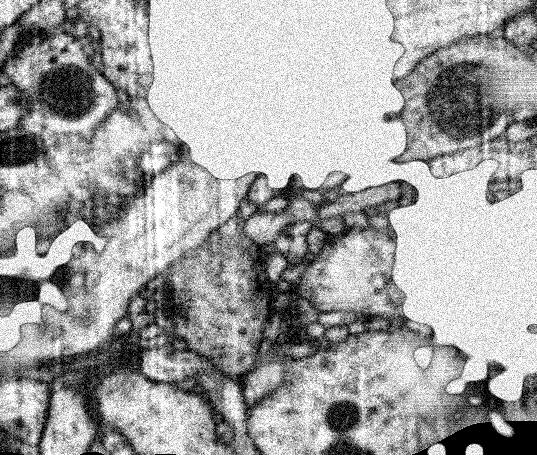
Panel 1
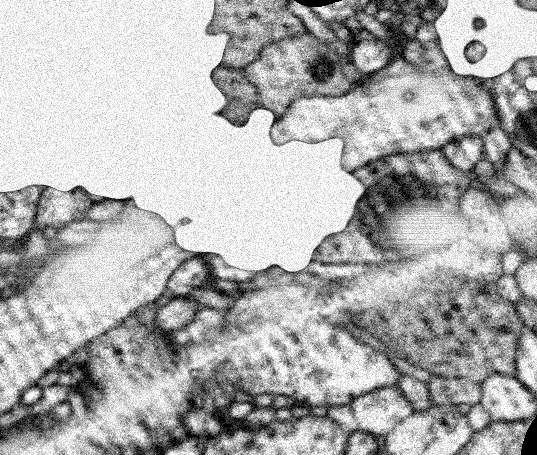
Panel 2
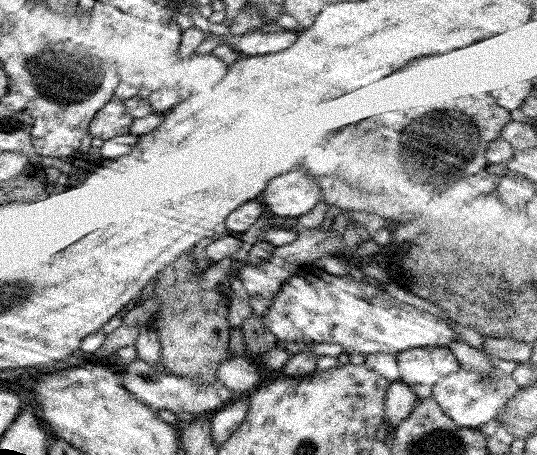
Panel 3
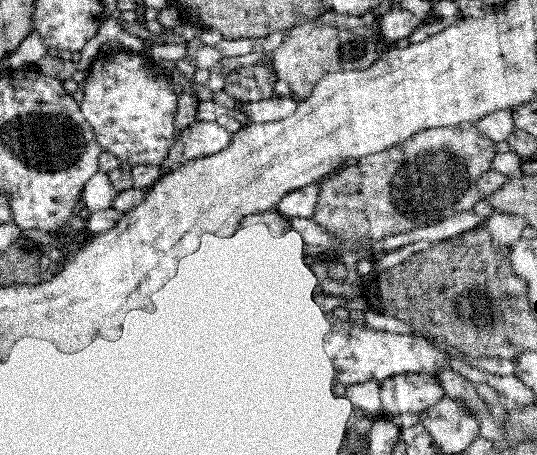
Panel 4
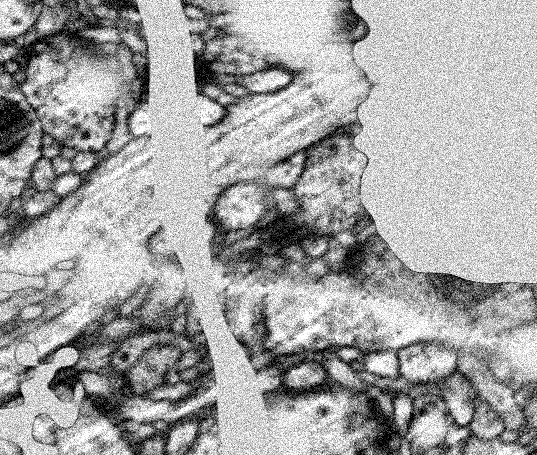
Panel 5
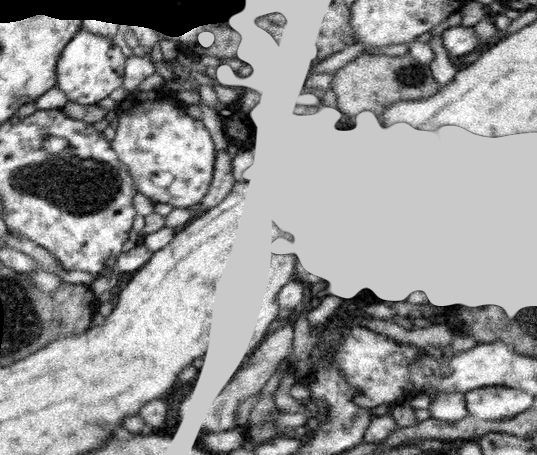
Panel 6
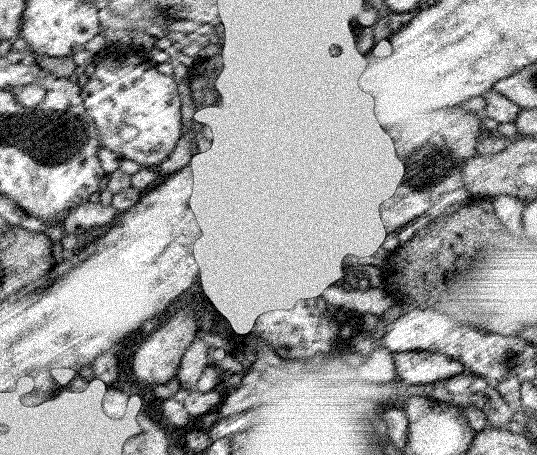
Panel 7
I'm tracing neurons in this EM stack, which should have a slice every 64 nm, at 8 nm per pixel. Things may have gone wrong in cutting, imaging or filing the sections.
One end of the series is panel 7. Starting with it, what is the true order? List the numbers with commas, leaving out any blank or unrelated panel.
7, 6, 5, 4, 3, 2, 1

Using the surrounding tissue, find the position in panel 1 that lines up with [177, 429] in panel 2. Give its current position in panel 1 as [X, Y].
[253, 356]

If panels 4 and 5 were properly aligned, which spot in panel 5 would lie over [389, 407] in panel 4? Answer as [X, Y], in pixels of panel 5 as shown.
[407, 377]

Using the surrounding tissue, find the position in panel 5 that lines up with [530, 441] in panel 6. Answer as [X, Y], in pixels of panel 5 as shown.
[450, 405]

